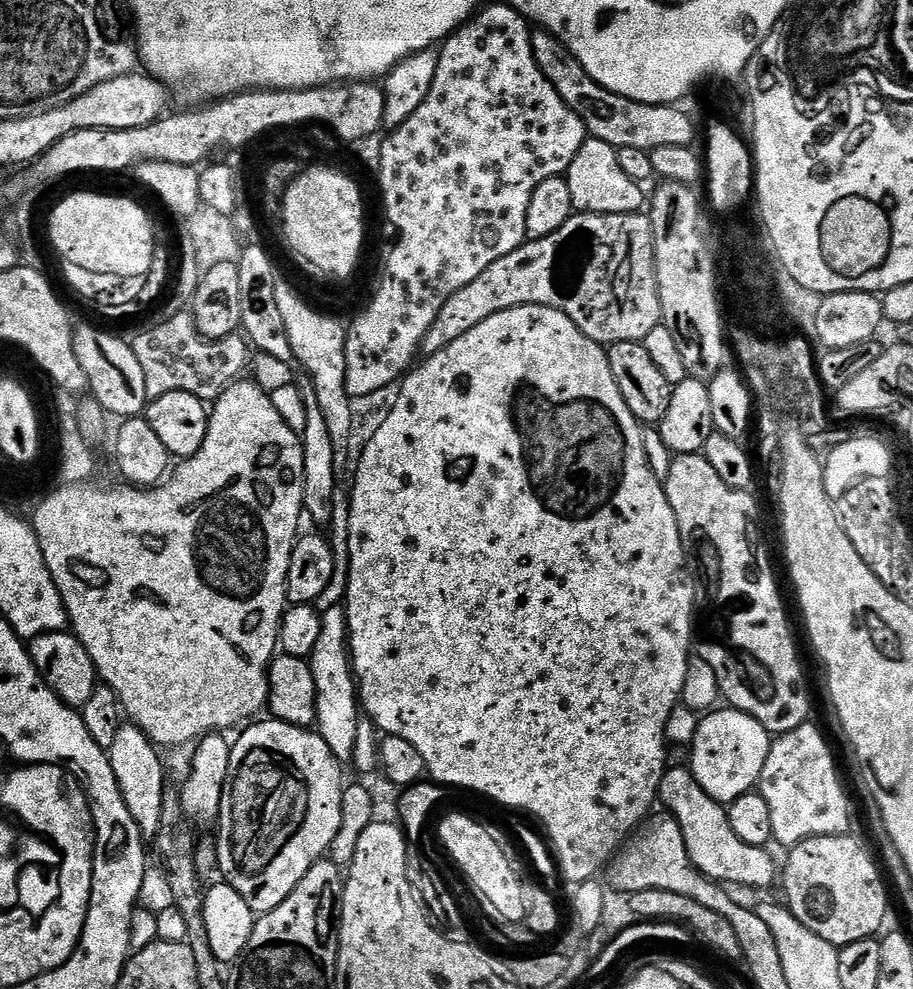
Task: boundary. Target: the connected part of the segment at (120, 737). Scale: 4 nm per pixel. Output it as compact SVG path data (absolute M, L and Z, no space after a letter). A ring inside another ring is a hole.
M125 723L117 732L112 748L107 749L108 761L114 766L114 778L118 778L118 786L122 790L122 798L134 814L134 822L138 822L140 832L145 838L152 838L159 828L162 816L162 800L166 789L164 783L164 764L160 761L161 753L157 745L149 740L147 734L135 724Z

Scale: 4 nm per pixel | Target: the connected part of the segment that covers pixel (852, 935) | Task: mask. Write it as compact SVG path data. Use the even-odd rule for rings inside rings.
M852 834L815 836L791 845L789 852L792 853L788 861L782 864L783 899L802 926L818 934L818 938L835 944L837 949L877 935L876 931L888 916L885 877L878 864L876 869L871 854Z

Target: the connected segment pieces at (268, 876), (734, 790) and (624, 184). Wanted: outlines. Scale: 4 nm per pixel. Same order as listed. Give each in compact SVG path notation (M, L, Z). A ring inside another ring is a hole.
M267 718L261 724L252 722L243 729L237 740L232 744L232 753L230 754L230 770L228 777L224 783L224 793L222 794L222 806L218 817L218 825L220 824L220 836L215 837L216 853L218 854L218 872L223 883L230 885L234 890L238 890L238 894L242 894L242 898L246 902L246 906L250 906L250 910L257 914L263 914L274 910L278 906L282 906L282 902L286 902L286 898L294 890L294 886L298 886L298 882L302 882L302 878L307 872L314 867L319 860L325 859L326 853L331 849L334 838L338 834L338 830L342 826L342 798L344 797L344 789L346 787L346 779L344 780L344 772L342 769L342 761L335 756L330 750L330 746L324 741L319 731L309 730L307 728L299 728L293 724L287 724L275 718Z
M724 706L721 712L712 710L699 721L697 734L692 740L690 767L698 786L725 806L753 791L760 783L762 766L772 749L773 737L750 714L737 708Z
M585 139L582 150L570 162L566 179L570 186L573 209L577 213L597 212L598 214L630 214L645 207L646 192L622 166L618 166L618 151L601 140Z

